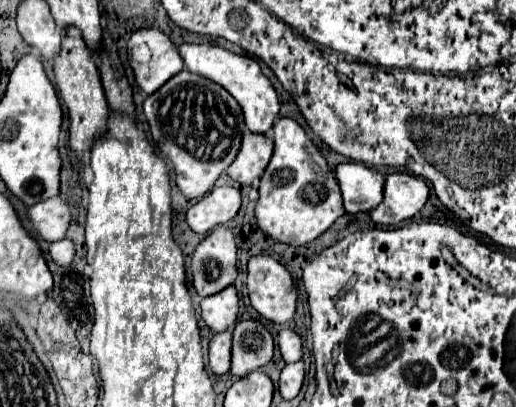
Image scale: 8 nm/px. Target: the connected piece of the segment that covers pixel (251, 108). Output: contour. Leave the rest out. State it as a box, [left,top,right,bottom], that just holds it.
[178,43,280,135]

